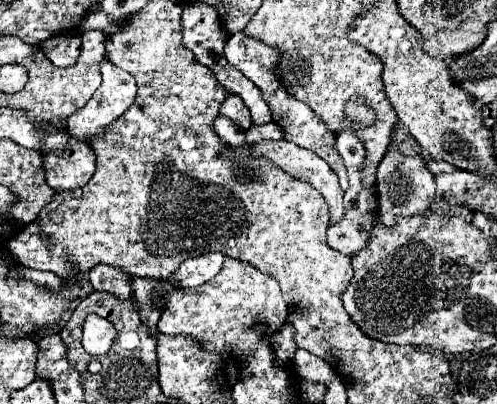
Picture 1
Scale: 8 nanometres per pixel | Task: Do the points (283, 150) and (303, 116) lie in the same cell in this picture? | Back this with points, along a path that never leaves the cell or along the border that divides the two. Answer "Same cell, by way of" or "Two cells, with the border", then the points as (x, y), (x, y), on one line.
Two cells, with the border (283, 138), (287, 139), (288, 141), (291, 141), (292, 143), (294, 143), (294, 145), (303, 148)

